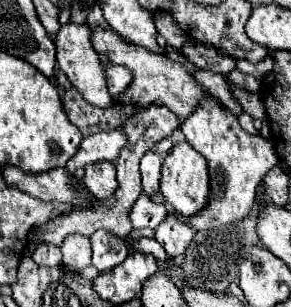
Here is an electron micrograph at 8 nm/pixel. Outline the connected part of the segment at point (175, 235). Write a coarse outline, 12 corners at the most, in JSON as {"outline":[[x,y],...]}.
{"outline":[[178,214],[156,228],[156,240],[168,256],[184,254],[196,230]]}

